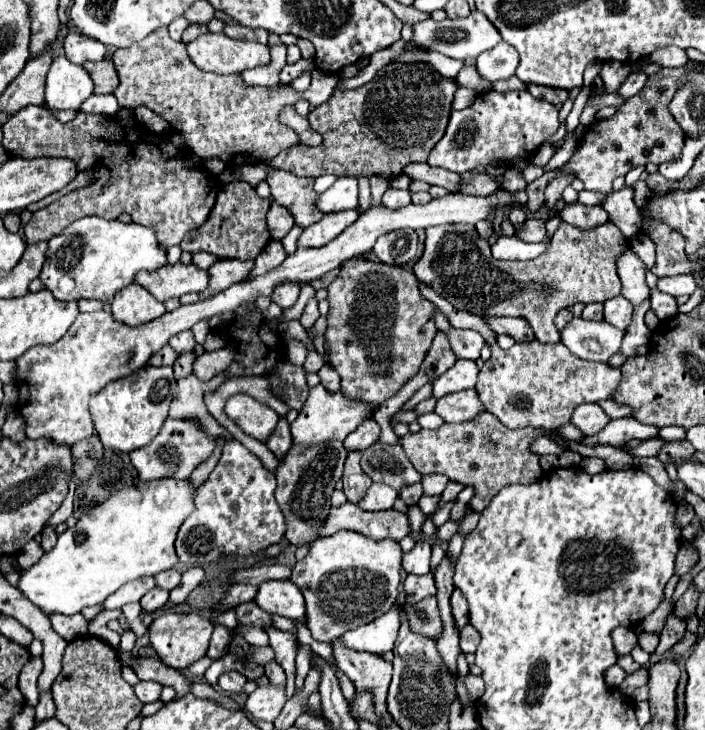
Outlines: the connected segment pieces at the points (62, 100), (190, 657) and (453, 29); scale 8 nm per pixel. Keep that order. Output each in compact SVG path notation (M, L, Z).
M56 56L46 78L46 106L54 110L80 110L82 102L94 94L94 82L86 68Z
M166 612L158 618L154 618L154 622L150 624L148 630L150 630L150 646L154 648L158 658L170 668L184 670L188 664L206 656L208 644L210 644L210 634L212 634L212 624L208 618L204 618L196 612L188 612L188 614Z
M472 10L470 16L458 18L458 20L452 20L452 18L446 18L446 20L442 20L442 22L424 20L424 22L420 22L420 24L414 26L414 36L412 36L412 42L414 42L414 44L420 44L422 48L436 50L436 52L440 52L440 54L444 54L444 56L458 58L458 60L476 58L476 56L480 56L482 52L494 48L500 40L502 40L500 32L496 30L496 26L494 26L480 10Z

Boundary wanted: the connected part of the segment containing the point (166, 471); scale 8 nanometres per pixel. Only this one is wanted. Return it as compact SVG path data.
M168 418L164 422L164 428L160 430L160 434L156 436L156 440L152 440L152 444L130 452L130 460L134 464L134 468L138 470L138 476L142 482L148 480L156 480L156 478L164 478L164 476L188 476L198 464L202 464L204 460L210 458L212 450L216 446L216 438L206 438L200 432L198 424L192 422L184 422L184 420L172 420Z

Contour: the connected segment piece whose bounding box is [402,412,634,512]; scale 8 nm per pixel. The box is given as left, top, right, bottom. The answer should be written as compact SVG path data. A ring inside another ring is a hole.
M488 412L476 416L476 420L468 420L460 424L442 424L434 432L416 432L416 434L410 432L402 438L402 448L420 474L444 474L452 482L458 482L462 486L472 486L474 496L470 500L470 508L472 512L482 512L504 484L514 484L514 482L530 484L540 478L540 456L530 450L532 442L540 436L562 440L568 448L572 448L572 452L578 452L582 456L598 456L606 462L608 468L634 466L634 458L626 454L622 448L586 446L574 440L566 440L562 434L558 434L558 430L544 430L544 428L510 430L504 428L504 424L500 424L500 420L496 420L496 416Z

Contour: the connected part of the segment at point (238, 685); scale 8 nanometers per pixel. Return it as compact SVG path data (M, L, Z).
M232 670L232 672L224 672L218 678L218 688L224 690L224 692L228 692L228 694L238 694L246 682L248 682L248 678L244 674Z

